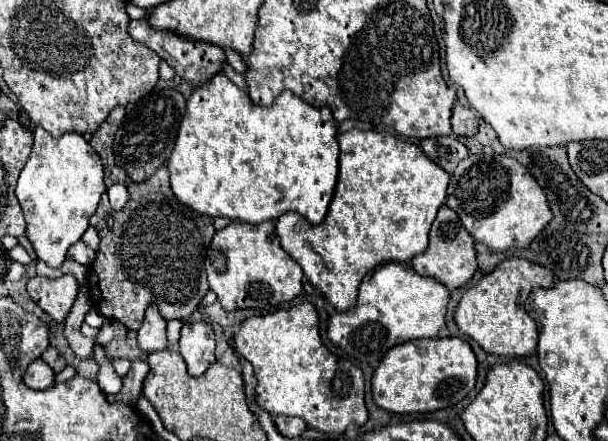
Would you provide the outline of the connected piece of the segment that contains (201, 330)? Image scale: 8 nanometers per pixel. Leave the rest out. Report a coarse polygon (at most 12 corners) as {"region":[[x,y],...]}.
{"region":[[185,323],[179,351],[201,377],[217,361],[213,327]]}

